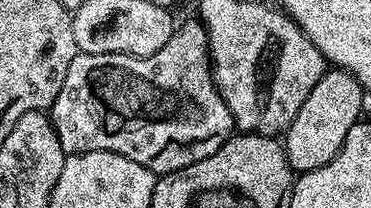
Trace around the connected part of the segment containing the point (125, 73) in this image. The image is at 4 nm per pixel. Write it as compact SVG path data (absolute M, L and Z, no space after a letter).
M198 19L187 21L184 25L182 22L169 39L169 43L165 43L165 47L161 47L161 51L148 57L134 57L128 53L76 53L73 63L69 63L69 72L65 75L65 83L61 83L61 91L57 91L57 99L51 105L49 116L57 133L57 139L61 139L64 154L88 153L90 149L113 151L117 155L125 155L125 159L133 159L133 163L141 163L156 175L184 169L213 155L213 151L221 148L235 129L233 115L229 111L225 99L220 95L219 88L215 85L215 75L211 67L211 48L207 45L207 29Z

